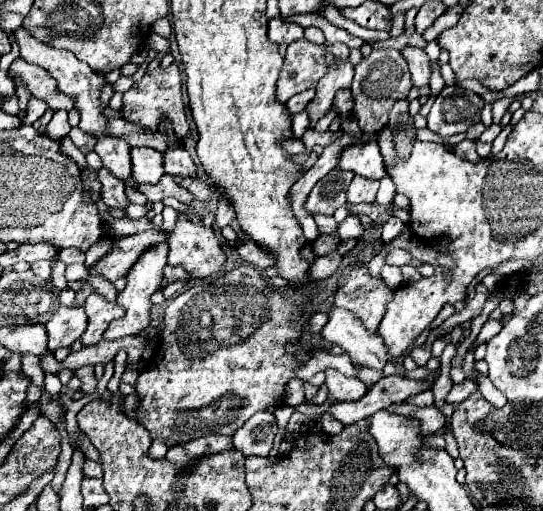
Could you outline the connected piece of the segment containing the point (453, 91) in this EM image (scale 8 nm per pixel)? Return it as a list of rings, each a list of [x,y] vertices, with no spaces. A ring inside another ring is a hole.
[[[445,85],[427,115],[427,127],[441,137],[463,133],[469,125],[481,121],[483,107],[481,95],[457,85]]]

